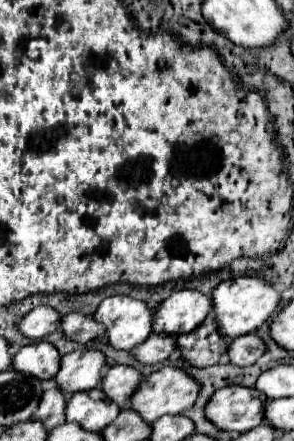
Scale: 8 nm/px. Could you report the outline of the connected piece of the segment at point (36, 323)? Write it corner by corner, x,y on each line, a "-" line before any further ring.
40,305
40,307
32,309
30,313
22,315
16,321
16,329
24,337
40,341
40,339
44,339
46,335
50,335
58,329
58,319
60,319
60,315
56,311
50,311
48,307

